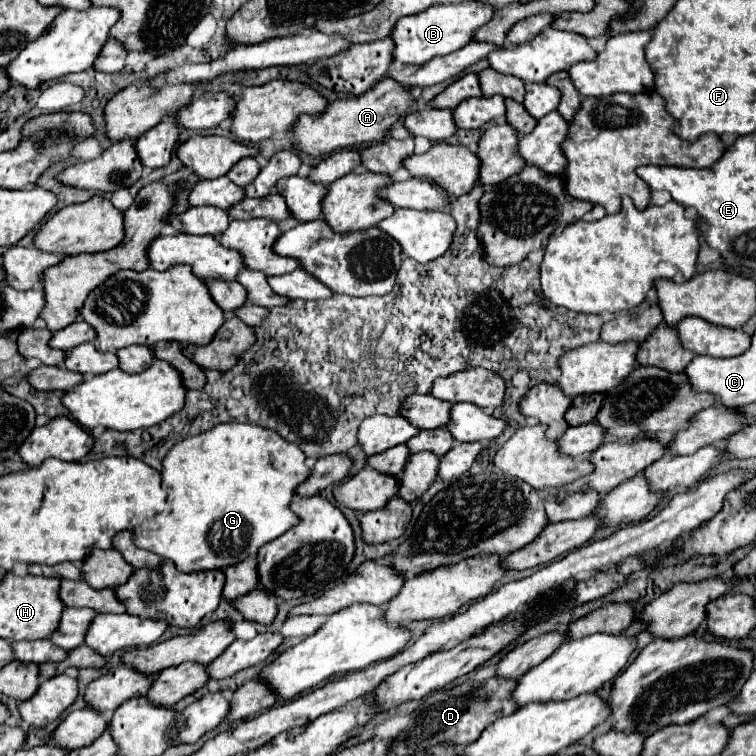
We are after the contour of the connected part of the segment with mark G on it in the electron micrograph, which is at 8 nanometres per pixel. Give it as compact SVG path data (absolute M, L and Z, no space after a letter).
M239 422L219 424L207 432L185 438L167 452L163 458L161 486L167 492L169 510L135 526L135 546L171 560L181 572L223 570L231 564L239 564L239 560L255 556L259 546L279 538L299 522L289 510L289 502L295 496L295 486L307 476L309 466L303 450L279 438L277 432Z

